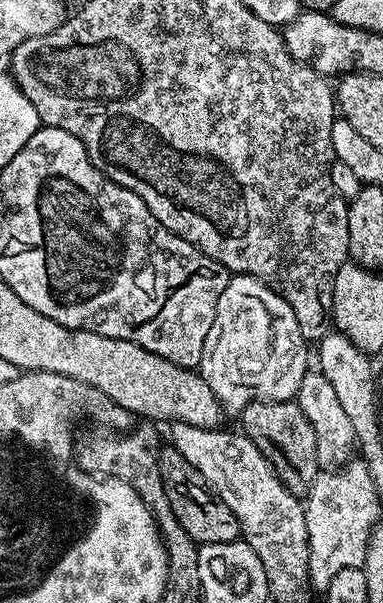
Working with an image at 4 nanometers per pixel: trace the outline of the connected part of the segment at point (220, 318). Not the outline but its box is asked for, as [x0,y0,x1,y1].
[200,273,307,413]

